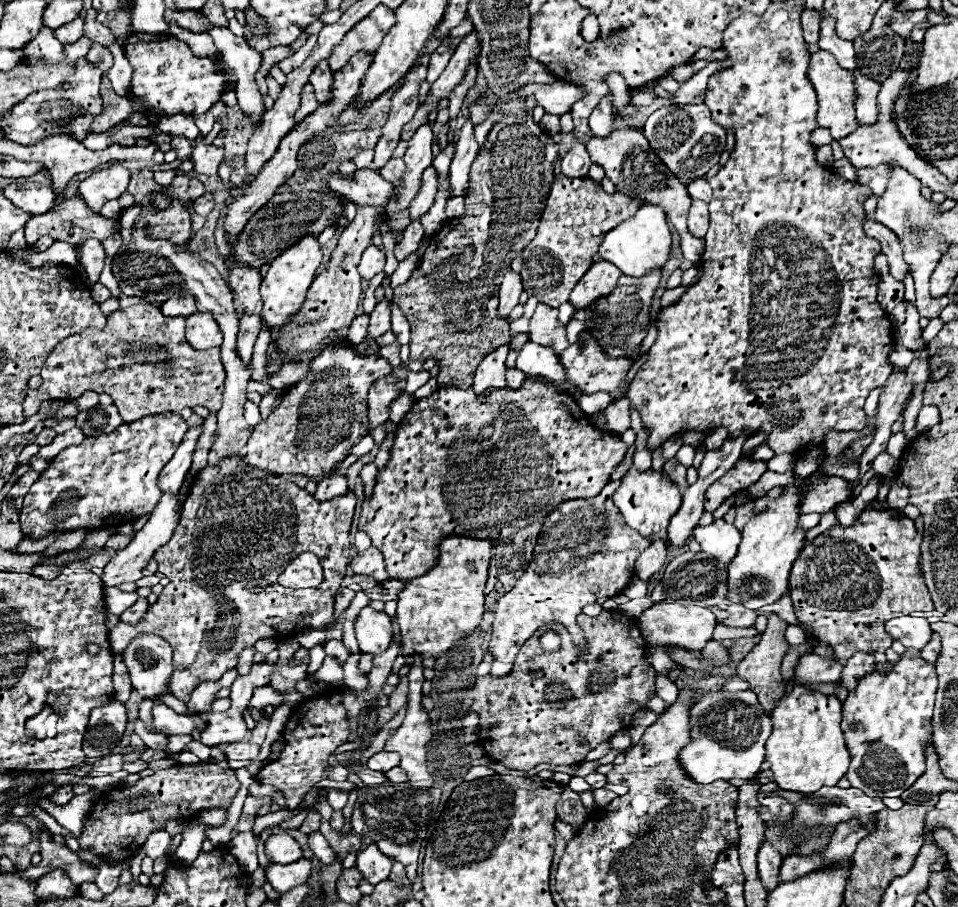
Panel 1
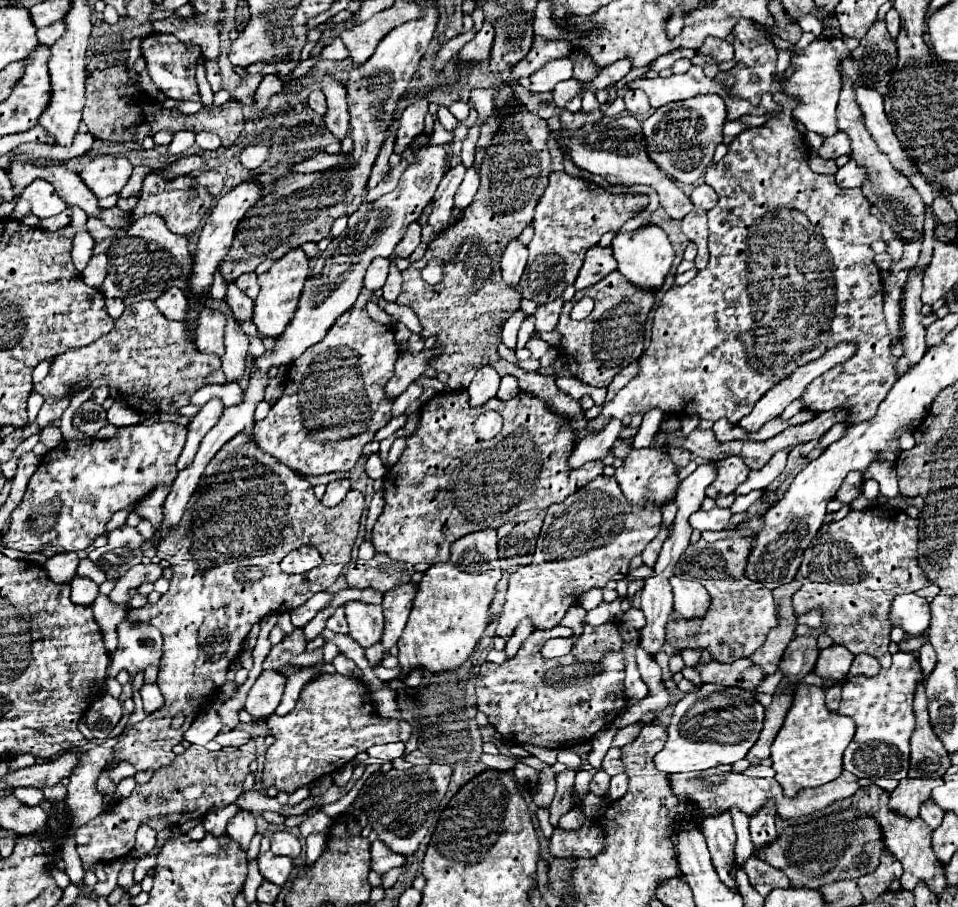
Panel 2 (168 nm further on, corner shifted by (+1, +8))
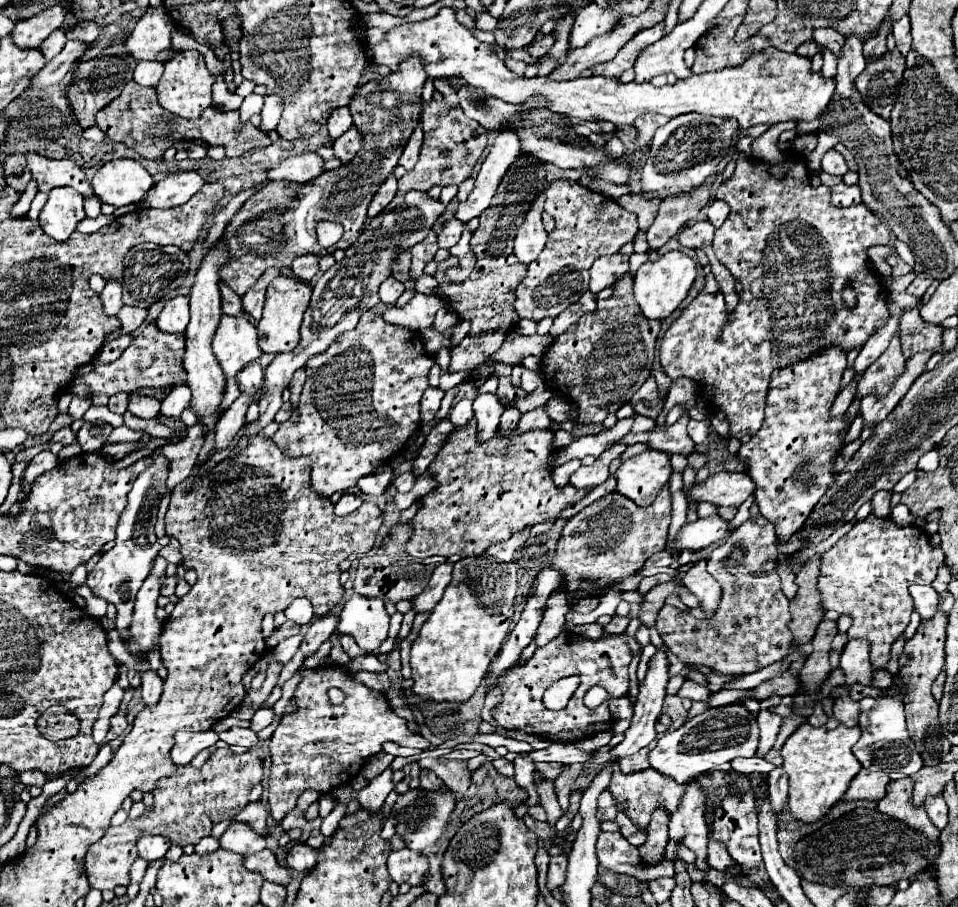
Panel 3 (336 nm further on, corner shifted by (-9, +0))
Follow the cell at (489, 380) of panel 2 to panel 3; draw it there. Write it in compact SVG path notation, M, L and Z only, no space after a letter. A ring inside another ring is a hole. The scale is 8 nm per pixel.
M480 394L474 400L474 418L478 422L478 442L490 440L498 432L498 420L504 412L504 406L494 394Z

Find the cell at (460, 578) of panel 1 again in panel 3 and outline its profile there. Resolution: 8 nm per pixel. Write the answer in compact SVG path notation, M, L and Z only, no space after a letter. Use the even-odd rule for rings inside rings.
M530 526L516 532L512 538L504 542L492 544L488 550L484 550L484 554L462 558L454 564L450 586L446 588L442 600L436 604L436 608L432 610L430 618L424 622L418 638L412 644L410 666L412 666L412 680L414 680L412 692L416 696L432 702L462 704L476 692L476 688L480 686L480 682L488 672L492 658L500 652L500 646L510 630L510 622L514 618L516 590L518 590L518 568L512 562L512 556L520 546L524 546L528 538L530 538Z

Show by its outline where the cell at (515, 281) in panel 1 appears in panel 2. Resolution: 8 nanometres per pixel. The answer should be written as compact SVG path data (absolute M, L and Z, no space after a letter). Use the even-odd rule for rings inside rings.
M514 240L506 246L506 250L502 254L502 260L500 260L500 268L502 268L502 280L508 286L518 288L520 276L522 276L524 266L526 266L526 258L528 258L528 250L520 242Z

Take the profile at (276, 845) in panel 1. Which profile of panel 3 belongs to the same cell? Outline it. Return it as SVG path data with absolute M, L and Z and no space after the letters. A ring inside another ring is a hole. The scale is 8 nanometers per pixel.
M296 842L286 858L286 866L294 868L298 872L310 872L316 866L316 862L318 862L316 850L310 848L308 844L302 844L302 842Z

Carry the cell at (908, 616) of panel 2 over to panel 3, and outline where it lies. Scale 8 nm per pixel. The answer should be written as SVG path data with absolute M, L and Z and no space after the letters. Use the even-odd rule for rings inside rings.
M912 584L910 594L914 598L914 608L920 612L922 620L930 620L936 612L938 592L930 584Z

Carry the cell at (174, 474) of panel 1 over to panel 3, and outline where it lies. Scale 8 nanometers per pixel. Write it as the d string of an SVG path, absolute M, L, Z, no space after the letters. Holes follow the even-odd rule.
M240 394L240 398L222 412L218 424L216 424L216 450L224 450L230 446L232 438L238 434L238 430L244 426L246 410L252 402L258 402L260 396L256 394Z

